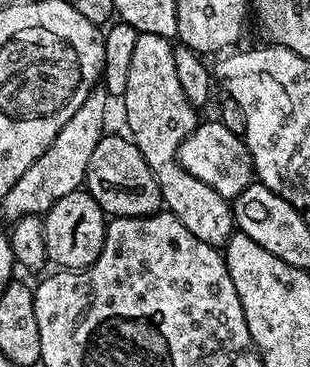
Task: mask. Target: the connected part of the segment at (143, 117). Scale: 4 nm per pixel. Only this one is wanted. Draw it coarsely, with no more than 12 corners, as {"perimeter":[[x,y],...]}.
{"perimeter":[[137,33],[122,102],[156,122],[184,102],[169,39]]}

